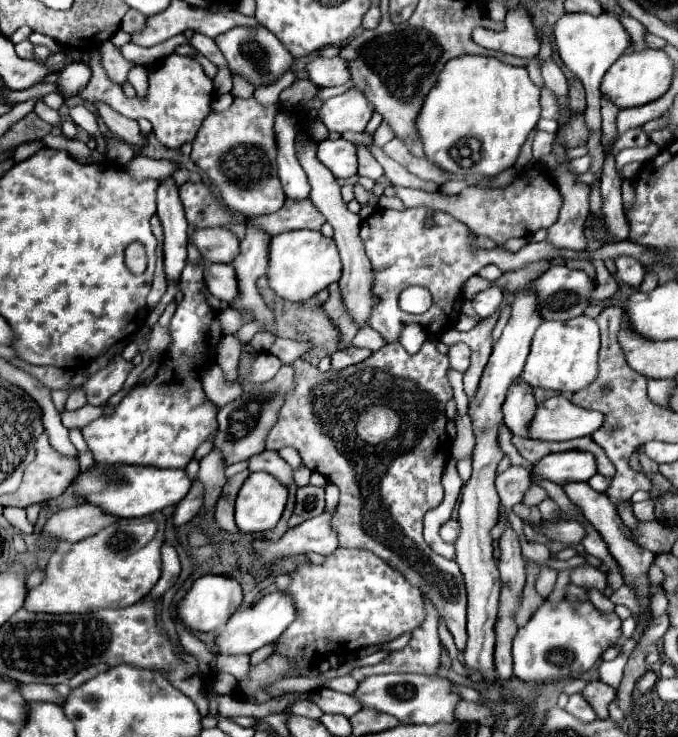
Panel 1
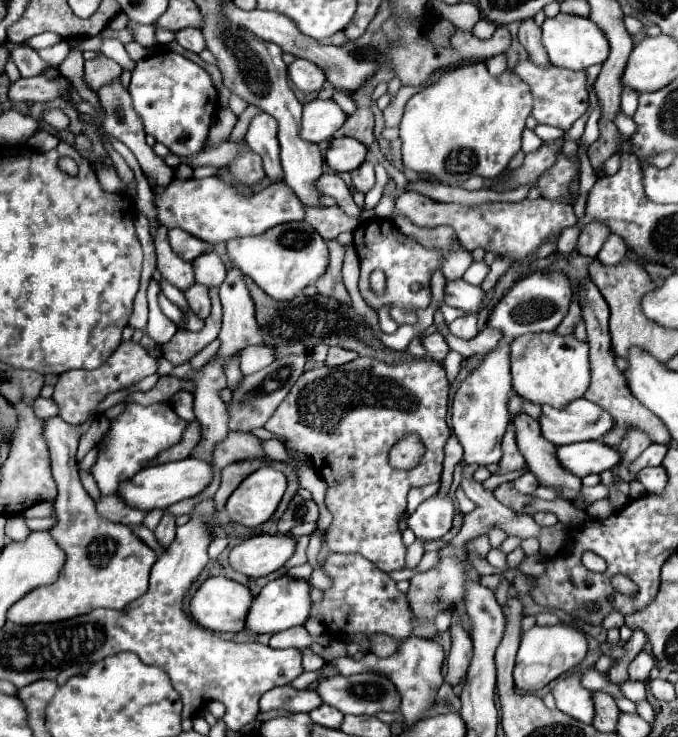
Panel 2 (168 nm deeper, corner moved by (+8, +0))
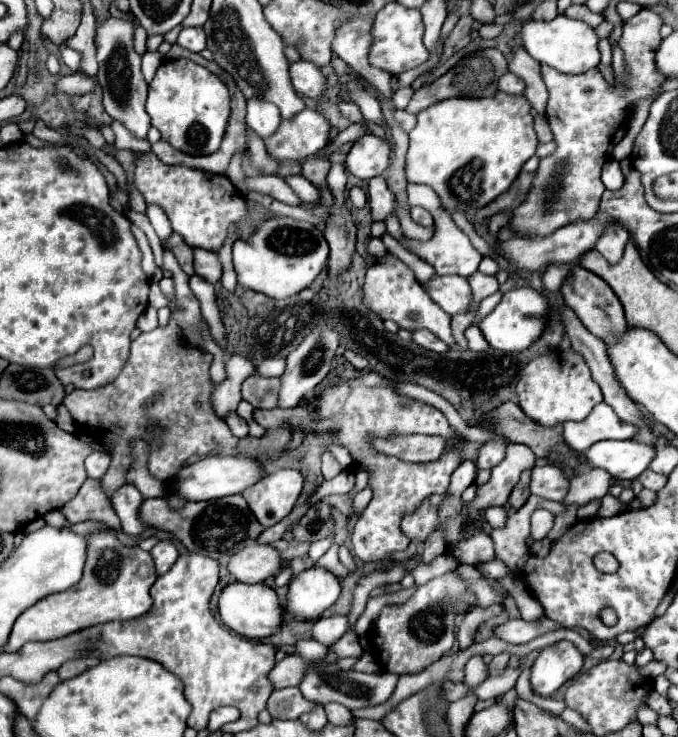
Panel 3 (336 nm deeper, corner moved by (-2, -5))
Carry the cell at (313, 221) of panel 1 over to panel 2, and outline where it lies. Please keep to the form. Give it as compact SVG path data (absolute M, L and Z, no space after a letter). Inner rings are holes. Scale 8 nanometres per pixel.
M148 177L148 183L150 183L150 189L152 189L152 193L154 193L154 205L156 205L156 209L158 209L158 219L160 219L160 225L164 225L166 229L174 229L174 227L178 227L178 229L182 229L182 231L186 231L186 233L190 233L190 235L194 235L196 239L202 239L202 241L206 241L208 245L218 245L218 243L222 243L222 241L228 241L228 239L234 239L234 237L248 237L248 235L260 235L260 233L264 233L264 229L270 229L272 225L282 225L284 221L302 221L304 219L304 211L302 211L302 203L298 201L298 197L296 195L292 195L292 189L286 185L286 183L272 183L272 185L268 185L268 187L264 187L262 191L258 191L258 193L242 193L236 185L232 185L232 183L228 183L228 181L222 181L222 179L218 179L218 177L204 177L204 179L178 179L178 177L174 177L166 187L160 187L160 185L156 185L154 181L150 181L150 177Z

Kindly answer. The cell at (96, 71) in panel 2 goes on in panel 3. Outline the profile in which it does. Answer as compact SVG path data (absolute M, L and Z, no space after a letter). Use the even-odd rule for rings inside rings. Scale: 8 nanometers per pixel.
M80 72L64 76L58 80L58 90L64 94L88 94L96 88L96 80L90 76L84 76Z

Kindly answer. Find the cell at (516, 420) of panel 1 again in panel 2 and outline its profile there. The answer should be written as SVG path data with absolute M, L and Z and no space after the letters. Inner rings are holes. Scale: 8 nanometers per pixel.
M520 415L512 419L512 425L516 431L518 449L524 455L528 469L536 473L540 485L552 487L560 493L562 499L574 501L580 493L582 481L560 465L556 457L556 445L542 437L538 421L528 415Z

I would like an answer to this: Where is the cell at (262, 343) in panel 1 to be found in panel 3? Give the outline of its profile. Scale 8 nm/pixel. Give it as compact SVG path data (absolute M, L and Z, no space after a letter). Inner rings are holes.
M252 374L242 384L242 398L254 408L274 408L280 386L278 382L278 378L262 378L258 374Z

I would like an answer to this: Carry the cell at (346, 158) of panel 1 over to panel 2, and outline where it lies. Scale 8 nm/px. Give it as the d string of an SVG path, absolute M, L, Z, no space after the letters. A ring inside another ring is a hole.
M342 137L342 139L332 139L330 147L326 151L326 163L334 171L354 171L366 161L368 149L364 143L352 139L352 137Z

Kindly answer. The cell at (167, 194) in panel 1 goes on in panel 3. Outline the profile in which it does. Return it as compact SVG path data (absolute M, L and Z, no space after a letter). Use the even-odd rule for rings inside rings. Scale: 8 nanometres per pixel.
M108 18L104 24L98 24L96 30L96 48L98 48L98 82L104 90L104 110L118 122L124 124L136 138L146 138L150 130L150 116L144 110L146 104L146 90L148 84L140 72L140 56L134 52L132 46L132 24Z

